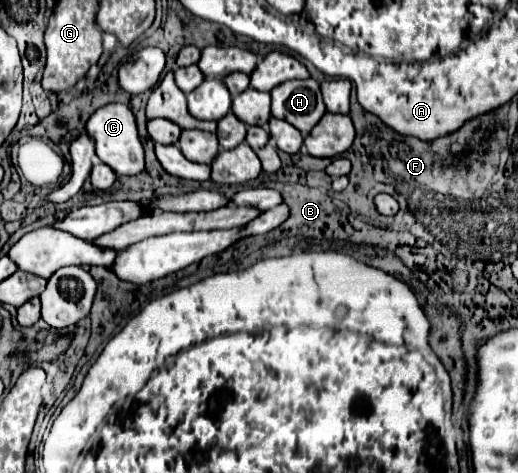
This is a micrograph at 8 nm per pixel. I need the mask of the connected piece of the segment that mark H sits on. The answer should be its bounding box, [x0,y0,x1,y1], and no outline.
[270,77,326,135]

